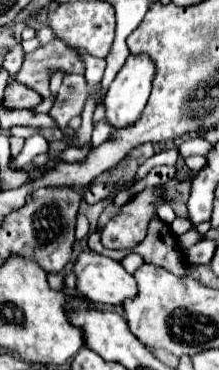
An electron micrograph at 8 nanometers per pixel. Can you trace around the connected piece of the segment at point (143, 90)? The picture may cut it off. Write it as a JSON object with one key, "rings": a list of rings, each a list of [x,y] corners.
{"rings":[[[147,56],[127,58],[103,98],[105,118],[113,128],[127,128],[139,120],[151,92],[153,76],[155,66]]]}

